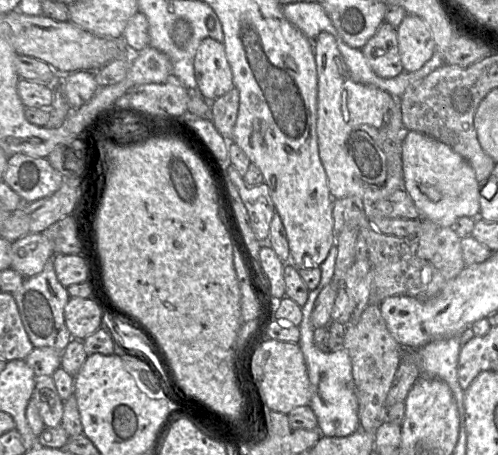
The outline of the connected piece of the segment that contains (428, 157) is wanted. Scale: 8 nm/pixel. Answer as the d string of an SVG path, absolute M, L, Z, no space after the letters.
M408 131L402 143L403 188L422 218L451 227L463 216L479 217L479 183L470 164L447 144L418 131Z

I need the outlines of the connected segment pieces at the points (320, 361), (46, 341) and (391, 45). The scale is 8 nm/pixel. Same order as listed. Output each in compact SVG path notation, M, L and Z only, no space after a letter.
M335 241L326 259L319 266L321 269L321 278L318 286L309 291L308 299L301 308L302 320L298 326L300 330L298 344L303 353L307 367L311 390L309 406L317 417L318 430L322 436L346 437L353 434L360 427L359 404L352 374L352 363L347 352L343 348L335 349L330 352L323 352L318 349L313 342L313 332L315 328L311 323L311 313L314 302L322 288L332 281L336 256L337 246Z
M53 258L46 262L40 274L26 278L23 286L12 295L33 346L35 348L50 347L63 352L72 339L64 318L64 308L71 296L67 288L57 279Z
M383 22L362 47L372 71L383 78L394 78L404 71L398 48L397 28Z

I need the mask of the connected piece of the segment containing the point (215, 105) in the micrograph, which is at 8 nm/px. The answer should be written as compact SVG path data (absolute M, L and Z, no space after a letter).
M233 87L226 94L216 98L211 103L211 120L215 128L229 141L239 109L239 91Z

